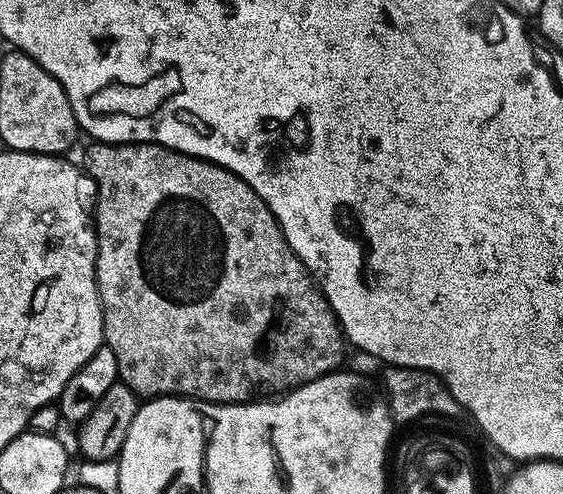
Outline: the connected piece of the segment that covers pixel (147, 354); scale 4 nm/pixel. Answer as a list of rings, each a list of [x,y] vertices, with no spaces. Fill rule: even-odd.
[[[98,141],[90,144],[87,156],[81,160],[87,176],[95,182],[95,236],[97,237],[97,257],[95,258],[95,280],[99,290],[99,300],[103,306],[103,342],[113,349],[113,357],[117,357],[117,369],[119,370],[118,382],[124,383],[137,397],[158,397],[161,395],[177,395],[188,399],[203,399],[206,403],[250,403],[260,397],[279,397],[288,391],[294,391],[297,387],[303,387],[322,375],[330,375],[332,371],[340,366],[343,359],[343,347],[345,348],[345,336],[339,325],[339,318],[335,310],[329,305],[329,301],[319,290],[318,282],[313,278],[306,265],[293,253],[289,241],[285,241],[283,230],[275,215],[265,205],[265,201],[254,191],[253,188],[237,173],[233,173],[227,167],[211,163],[207,159],[198,159],[192,155],[186,155],[180,151],[174,151],[163,147],[160,143],[101,143]]]

